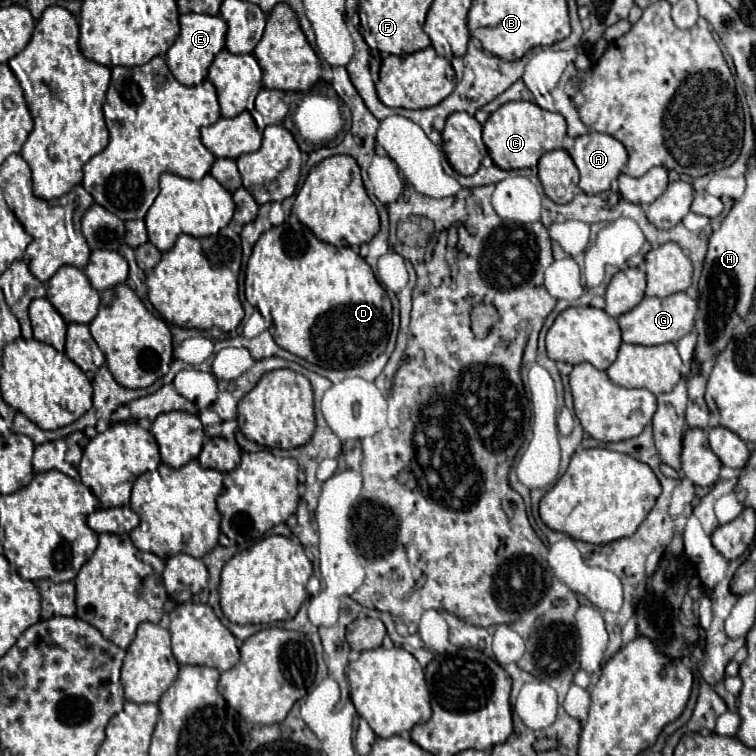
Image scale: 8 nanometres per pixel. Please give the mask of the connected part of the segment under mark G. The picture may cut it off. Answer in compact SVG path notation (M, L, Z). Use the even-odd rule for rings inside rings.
M678 292L666 298L650 298L646 296L636 308L628 310L618 318L622 340L630 344L644 344L644 346L656 346L666 342L678 342L682 336L686 336L694 326L698 304L694 298L690 298L686 292Z

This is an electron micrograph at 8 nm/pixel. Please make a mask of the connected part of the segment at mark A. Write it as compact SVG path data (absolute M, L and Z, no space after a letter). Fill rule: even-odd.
M594 130L578 136L568 154L580 172L578 186L586 194L608 190L628 162L628 152L616 138Z

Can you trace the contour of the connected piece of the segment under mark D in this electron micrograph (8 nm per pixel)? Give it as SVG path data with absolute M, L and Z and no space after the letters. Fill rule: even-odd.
M284 222L282 226L270 228L268 232L264 232L264 234L258 238L258 242L256 242L256 246L254 246L254 250L252 250L250 260L248 260L246 266L246 290L244 290L244 292L246 292L246 300L248 300L252 306L256 306L256 309L262 316L274 326L274 340L276 340L276 344L282 346L284 350L288 350L288 352L292 352L292 354L296 354L296 356L312 362L312 364L318 364L318 366L322 366L322 368L354 368L354 366L362 366L362 364L368 362L368 360L378 358L378 356L386 350L388 336L390 336L390 328L392 328L392 306L390 306L390 300L388 300L384 288L378 284L372 268L370 268L368 262L366 262L360 254L356 254L352 248L348 248L348 246L336 248L336 246L332 246L332 244L326 244L326 242L318 240L318 238L310 232L310 228L306 228L306 226L302 226L302 224L298 224L298 228L294 228L292 224Z

